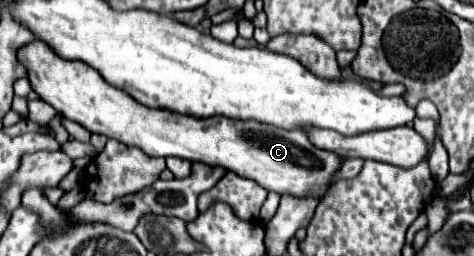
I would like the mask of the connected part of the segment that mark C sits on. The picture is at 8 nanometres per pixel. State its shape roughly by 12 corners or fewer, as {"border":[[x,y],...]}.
{"border":[[44,42],[20,48],[62,116],[148,156],[322,198],[342,158],[302,130],[138,104]]}

